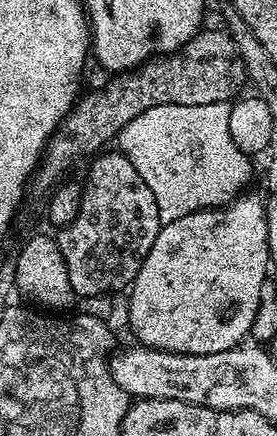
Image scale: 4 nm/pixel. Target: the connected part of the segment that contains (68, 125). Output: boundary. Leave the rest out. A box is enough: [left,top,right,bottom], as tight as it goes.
[32,28,246,194]

